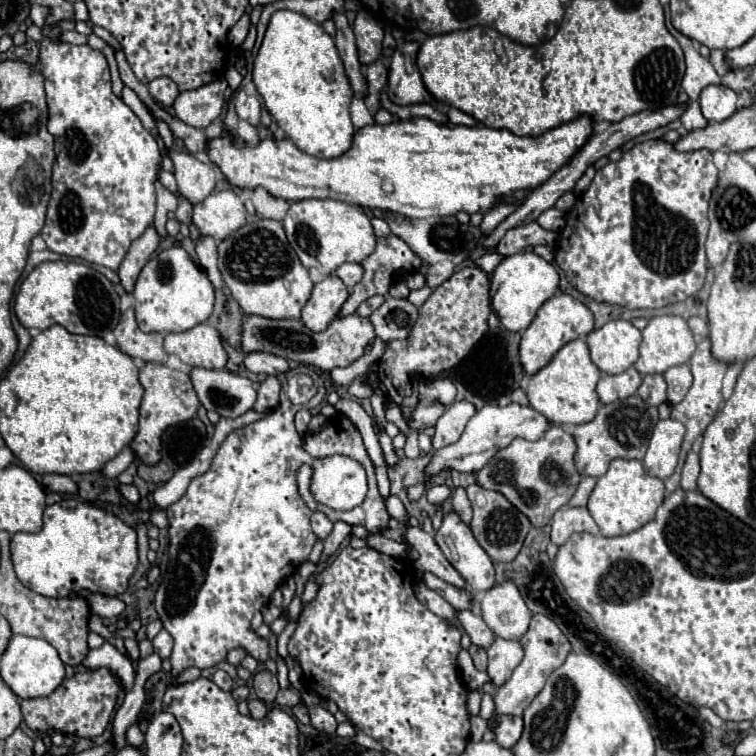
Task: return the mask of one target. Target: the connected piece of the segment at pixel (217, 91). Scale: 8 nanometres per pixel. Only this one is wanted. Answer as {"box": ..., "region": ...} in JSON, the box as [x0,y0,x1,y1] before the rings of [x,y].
{"box":[172,78,228,129],"region":[[[223,78],[208,83],[206,87],[198,87],[194,91],[180,91],[172,105],[176,117],[190,127],[206,129],[223,112],[224,92],[227,87],[228,83]]]}

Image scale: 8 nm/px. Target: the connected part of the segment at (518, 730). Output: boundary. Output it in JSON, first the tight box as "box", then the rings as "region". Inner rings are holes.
{"box":[496,717,524,749],"region":[[[498,717],[496,719],[498,727],[496,727],[496,743],[510,749],[514,747],[514,743],[518,743],[520,735],[522,735],[522,729],[524,729],[524,721],[522,717]]]}

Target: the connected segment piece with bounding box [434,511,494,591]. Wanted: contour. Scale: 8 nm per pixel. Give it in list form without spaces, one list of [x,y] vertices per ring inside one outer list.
[[[450,511],[444,517],[444,523],[436,531],[434,539],[452,567],[466,579],[472,589],[486,591],[494,585],[492,559],[486,555],[486,551],[482,551],[470,527],[462,523],[456,511]]]

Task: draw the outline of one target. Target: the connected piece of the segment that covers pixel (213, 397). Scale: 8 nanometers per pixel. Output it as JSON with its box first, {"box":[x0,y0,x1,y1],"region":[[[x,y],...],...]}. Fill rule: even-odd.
{"box":[190,367,256,417],"region":[[[192,367],[190,369],[190,379],[194,385],[194,391],[200,399],[200,403],[208,409],[208,411],[218,411],[222,417],[238,417],[246,411],[252,409],[254,401],[256,401],[256,391],[252,387],[252,381],[236,375],[236,373],[228,373],[226,369],[214,371],[214,369],[200,369],[200,367]]]}

